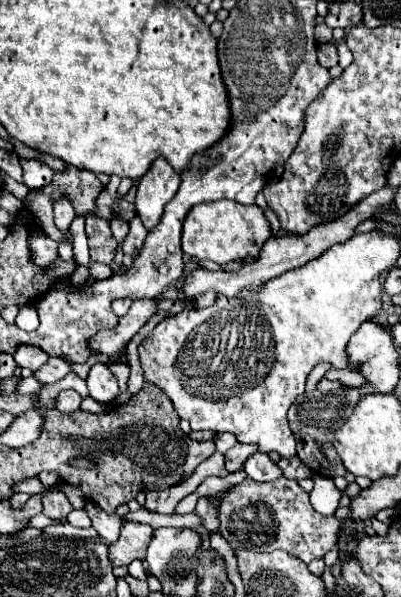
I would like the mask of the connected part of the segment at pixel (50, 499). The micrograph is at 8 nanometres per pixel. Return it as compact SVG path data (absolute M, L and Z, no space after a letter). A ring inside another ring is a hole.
M54 491L54 493L46 495L46 497L42 499L42 503L44 503L44 511L42 511L42 513L44 513L46 517L50 517L50 519L56 519L56 521L68 517L68 513L74 509L74 507L70 505L68 497L66 497L62 491Z

